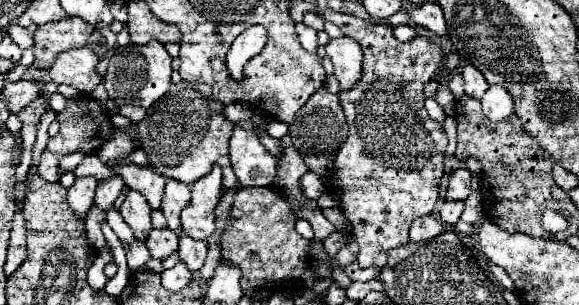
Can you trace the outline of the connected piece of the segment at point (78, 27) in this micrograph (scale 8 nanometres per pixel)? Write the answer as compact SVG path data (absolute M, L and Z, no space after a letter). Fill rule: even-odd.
M78 16L38 26L34 34L36 60L32 66L38 70L50 68L60 52L72 50L72 48L84 48L92 30L94 26Z

